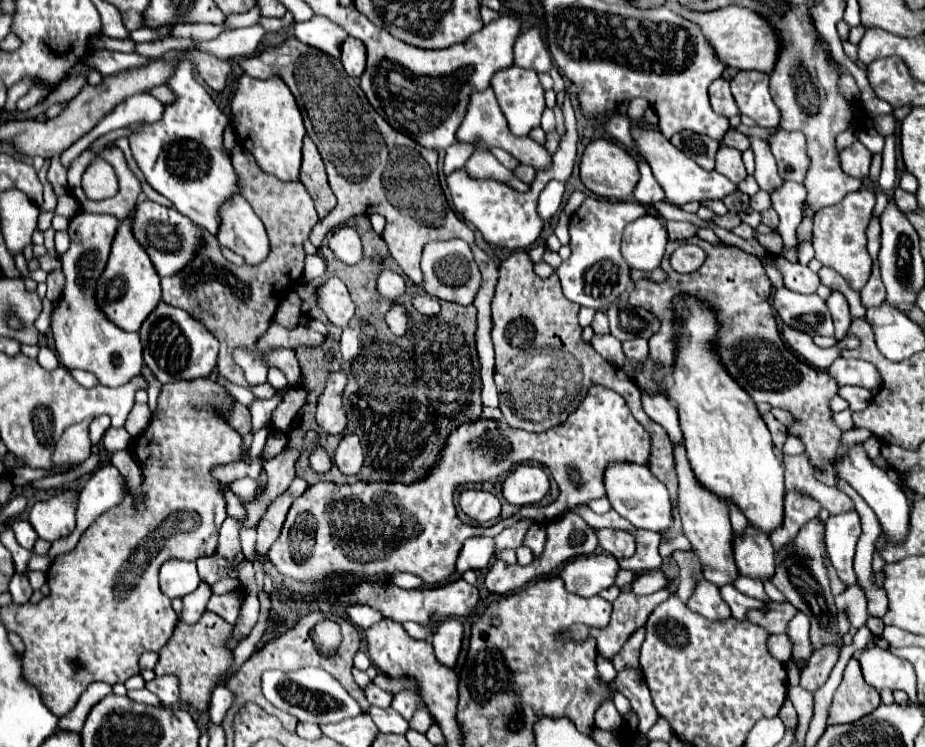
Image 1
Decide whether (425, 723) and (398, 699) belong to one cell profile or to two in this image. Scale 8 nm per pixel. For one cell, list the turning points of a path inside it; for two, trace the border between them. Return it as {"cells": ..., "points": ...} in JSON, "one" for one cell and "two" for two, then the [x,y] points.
{"cells":"two","points":[[408,721],[412,719],[414,712],[419,708],[419,705],[422,704]]}

